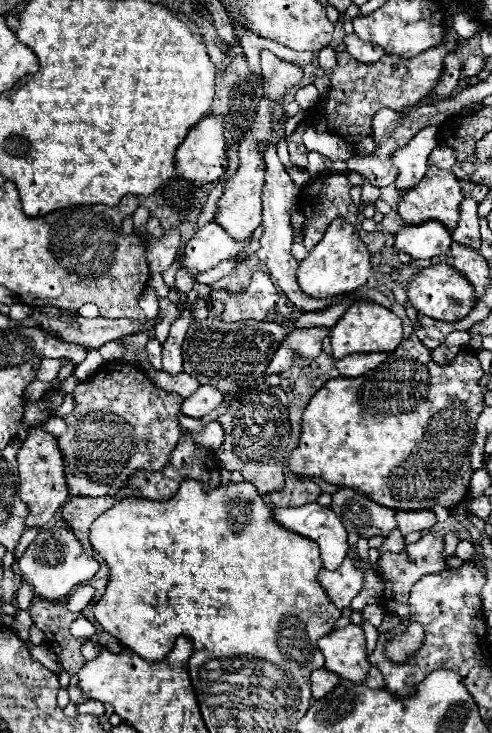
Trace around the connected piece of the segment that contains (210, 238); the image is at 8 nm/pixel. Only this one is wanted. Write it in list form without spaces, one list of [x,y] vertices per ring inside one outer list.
[[[208,222],[180,250],[182,268],[186,268],[192,276],[198,276],[200,272],[212,270],[222,260],[236,256],[248,244],[250,240],[236,242],[216,222]]]

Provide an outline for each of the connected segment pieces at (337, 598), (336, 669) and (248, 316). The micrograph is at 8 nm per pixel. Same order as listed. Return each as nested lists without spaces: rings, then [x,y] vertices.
[[[354,552],[348,554],[348,558],[342,562],[338,570],[334,572],[320,570],[320,584],[338,608],[350,606],[352,598],[362,590],[362,582],[364,582],[362,562],[356,566]]]
[[[356,624],[338,628],[318,640],[318,648],[326,658],[326,668],[344,680],[362,684],[368,676],[370,662],[366,658],[364,632]]]
[[[254,272],[246,294],[230,294],[224,290],[214,290],[210,298],[224,302],[224,312],[222,312],[224,322],[264,320],[266,314],[278,302],[278,290],[268,274]]]

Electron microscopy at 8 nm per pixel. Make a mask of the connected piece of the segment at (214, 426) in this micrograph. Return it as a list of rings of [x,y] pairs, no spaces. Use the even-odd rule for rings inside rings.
[[[180,414],[180,426],[184,426],[192,440],[196,442],[198,448],[204,448],[204,450],[218,450],[222,446],[222,440],[224,440],[224,430],[218,422],[200,422],[200,420],[194,420],[194,418],[188,418],[184,414]]]

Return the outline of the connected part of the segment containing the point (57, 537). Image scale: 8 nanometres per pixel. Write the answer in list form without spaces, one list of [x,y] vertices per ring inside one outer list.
[[[62,524],[62,528],[40,530],[36,540],[28,546],[26,554],[20,558],[18,566],[20,566],[22,578],[34,586],[36,594],[48,600],[58,600],[70,594],[74,586],[88,582],[100,568],[98,560],[82,548],[82,544],[78,542],[78,538],[74,536],[68,524]]]

